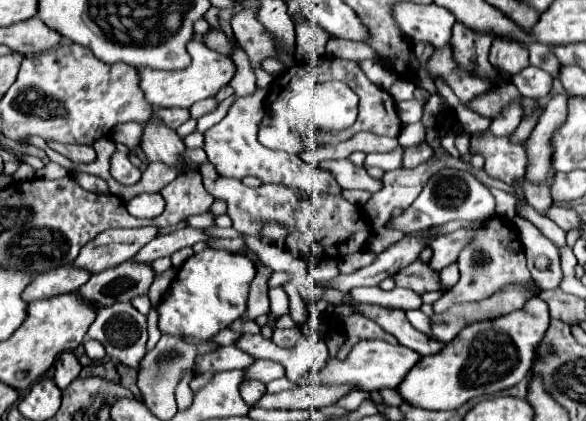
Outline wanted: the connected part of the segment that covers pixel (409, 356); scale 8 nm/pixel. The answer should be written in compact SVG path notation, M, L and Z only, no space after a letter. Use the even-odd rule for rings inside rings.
M358 341L350 355L340 361L336 357L328 357L326 365L320 371L310 371L304 375L304 383L332 383L332 385L348 385L360 391L378 391L378 389L394 389L404 379L404 375L416 365L420 355L404 345L390 345L386 341Z

